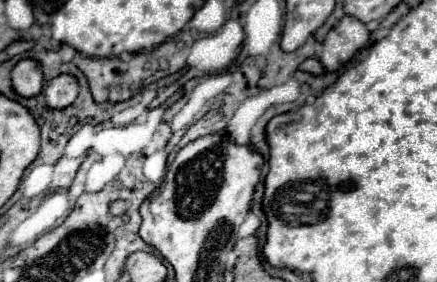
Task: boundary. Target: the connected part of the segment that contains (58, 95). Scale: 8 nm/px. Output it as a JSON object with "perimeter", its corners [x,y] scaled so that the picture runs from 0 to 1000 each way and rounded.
{"perimeter":[[[133,266],[101,301],[96,330],[114,387],[146,387],[178,344],[178,287],[169,266]]]}

